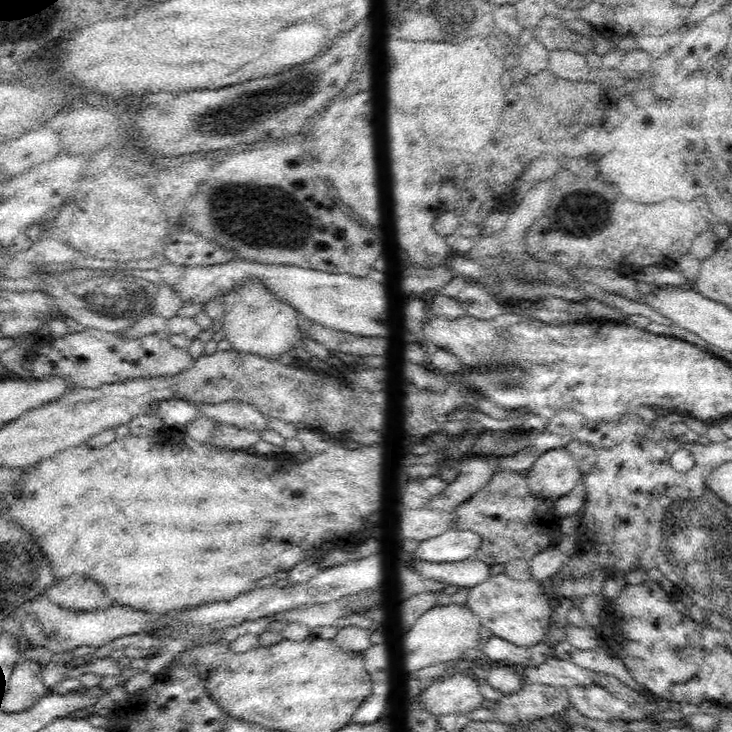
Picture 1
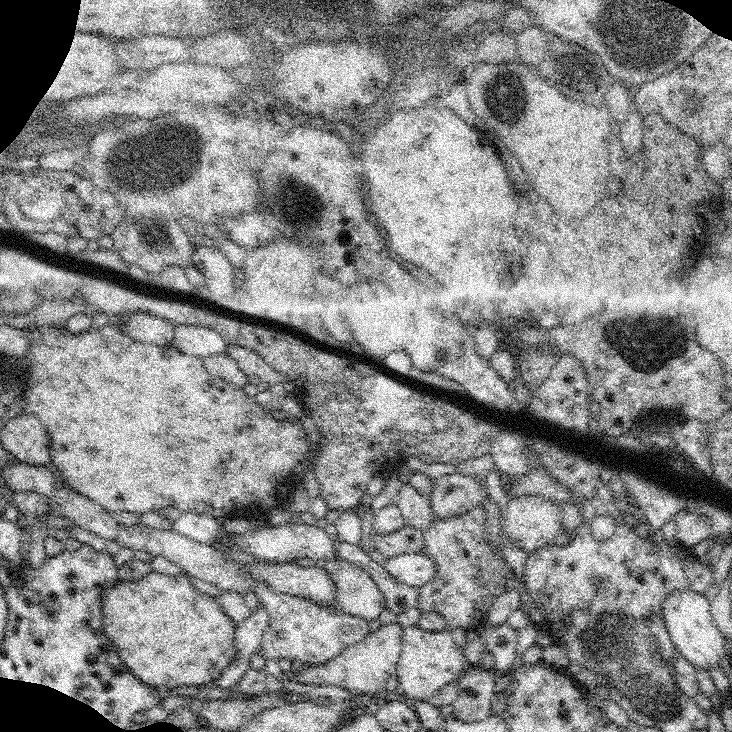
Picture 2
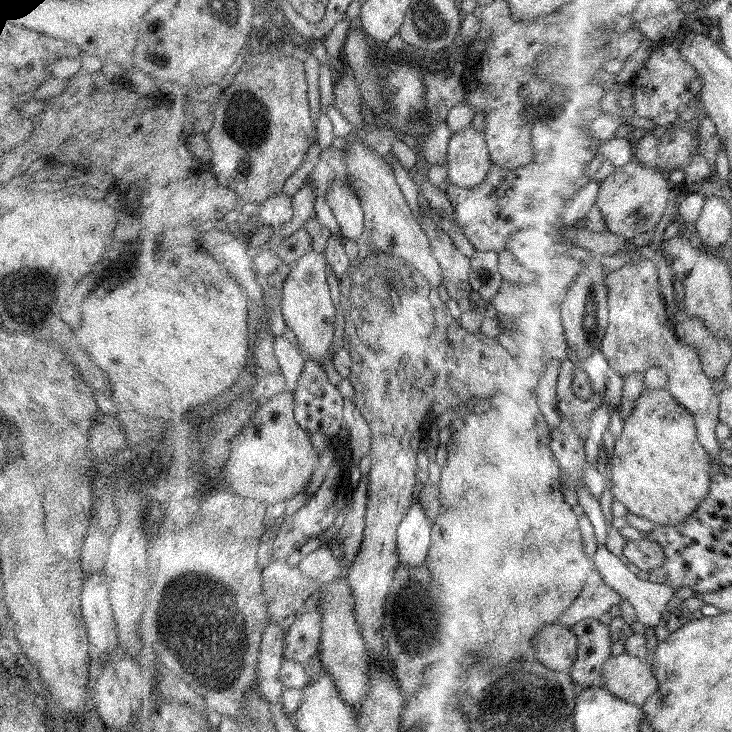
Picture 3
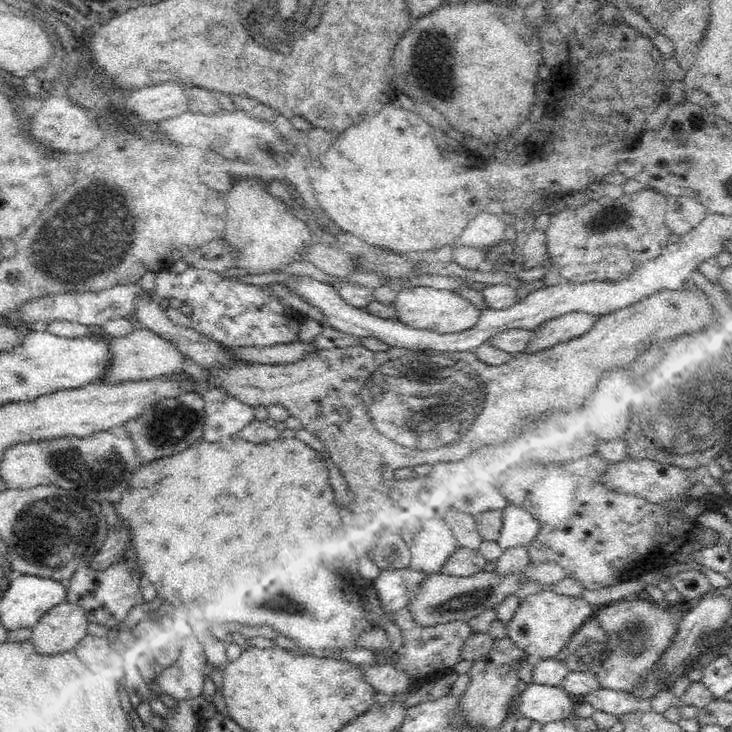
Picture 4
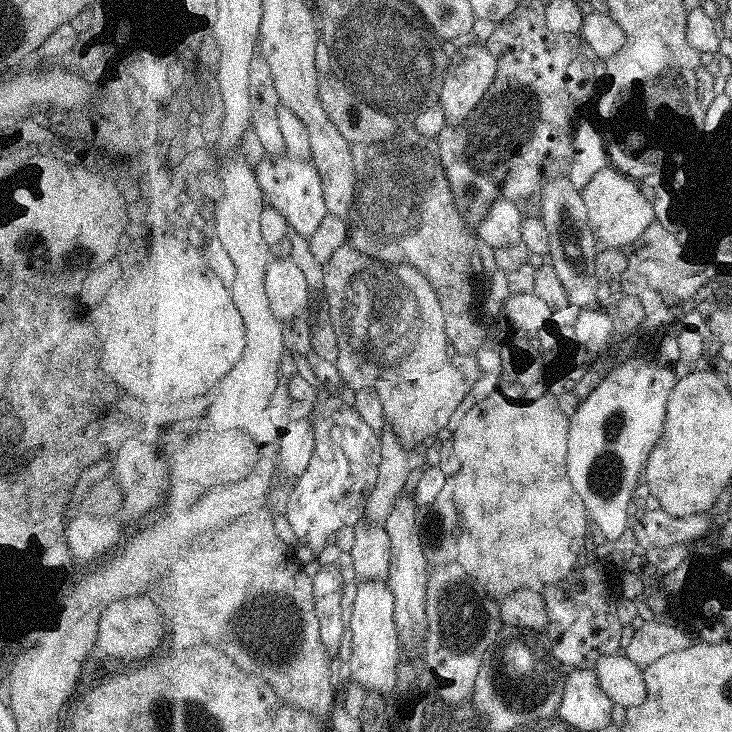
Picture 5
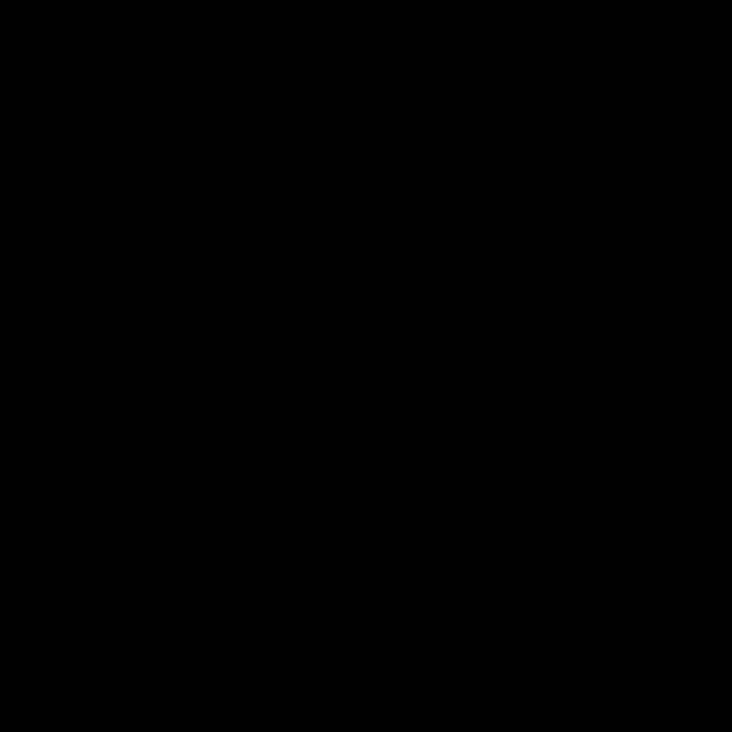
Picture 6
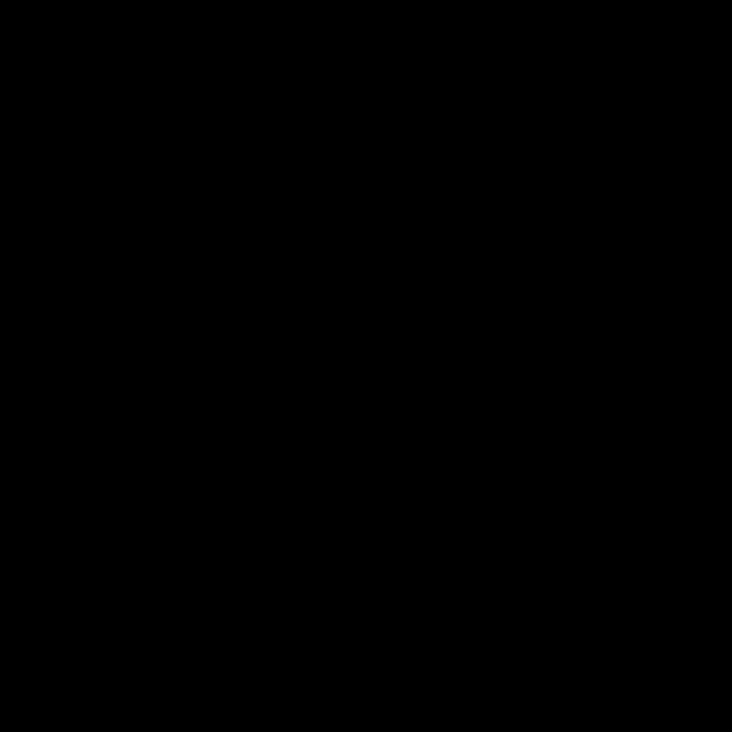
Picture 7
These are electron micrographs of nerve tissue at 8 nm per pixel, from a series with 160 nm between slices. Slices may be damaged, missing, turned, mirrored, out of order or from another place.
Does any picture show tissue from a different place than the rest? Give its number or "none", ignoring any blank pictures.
none

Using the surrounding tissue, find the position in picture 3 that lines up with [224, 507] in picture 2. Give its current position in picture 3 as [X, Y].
[546, 455]

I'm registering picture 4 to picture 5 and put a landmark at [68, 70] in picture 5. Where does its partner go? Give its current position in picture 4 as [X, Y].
[645, 74]

